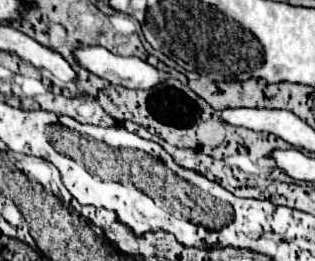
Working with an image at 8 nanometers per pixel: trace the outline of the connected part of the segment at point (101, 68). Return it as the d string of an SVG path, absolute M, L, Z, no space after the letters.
M86 46L74 52L76 60L90 72L124 88L150 90L168 80L168 74L146 64L140 58L116 56L102 46Z

